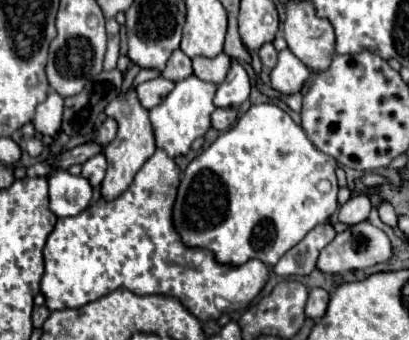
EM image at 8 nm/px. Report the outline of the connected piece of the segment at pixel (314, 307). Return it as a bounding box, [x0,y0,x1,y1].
[305,289,329,321]

